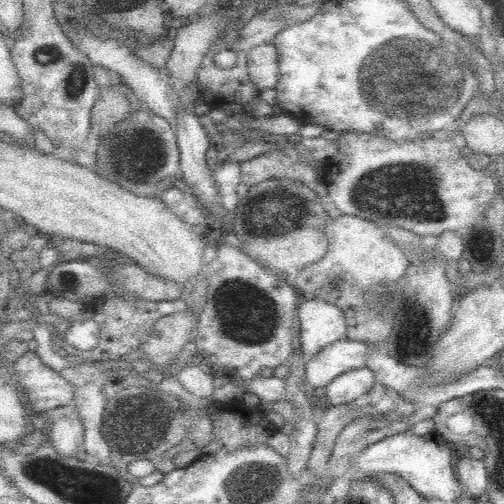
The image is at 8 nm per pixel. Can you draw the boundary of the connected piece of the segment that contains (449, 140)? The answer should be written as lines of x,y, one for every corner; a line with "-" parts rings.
448,128
448,130
424,134
418,140
406,144
402,142
396,144
382,136
348,132
342,134
338,144
340,144
338,154
324,164
324,184
328,190
326,196
332,198
332,204
340,210
340,214
360,216
378,224
402,226
404,230
410,230
422,238
424,236
438,238
446,232
466,234
470,232
470,228
480,226
486,220
486,210
490,208
496,192
500,192
502,186
500,174
492,174
492,172
488,174
486,170
470,168
468,160
462,156
462,148
466,148
468,144
460,130
450,132

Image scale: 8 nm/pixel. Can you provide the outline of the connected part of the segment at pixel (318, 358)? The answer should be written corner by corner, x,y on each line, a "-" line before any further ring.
338,340
310,358
304,378
316,390
328,388
336,376
354,368
366,368
368,356
370,348
364,342

